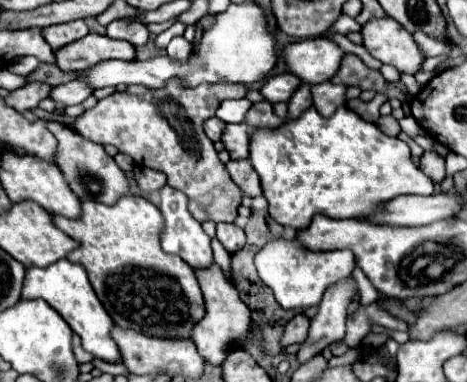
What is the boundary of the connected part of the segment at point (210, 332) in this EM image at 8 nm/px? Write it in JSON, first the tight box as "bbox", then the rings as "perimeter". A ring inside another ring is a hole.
{"bbox":[190,263,250,365],"perimeter":[[[214,263],[210,265],[210,269],[194,269],[196,279],[200,283],[202,289],[202,297],[204,297],[204,305],[206,305],[206,315],[202,317],[202,321],[198,321],[192,329],[190,339],[194,341],[198,353],[212,365],[222,365],[226,353],[236,345],[242,343],[246,339],[246,335],[250,333],[250,309],[248,305],[240,299],[236,287],[226,279],[224,271]]]}

